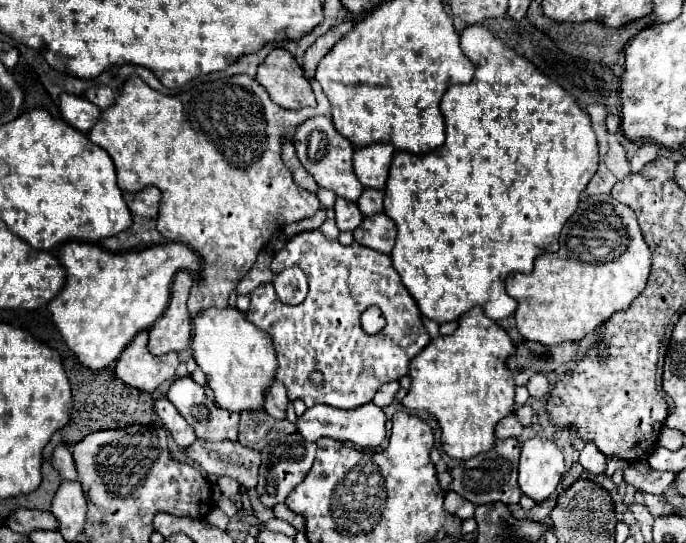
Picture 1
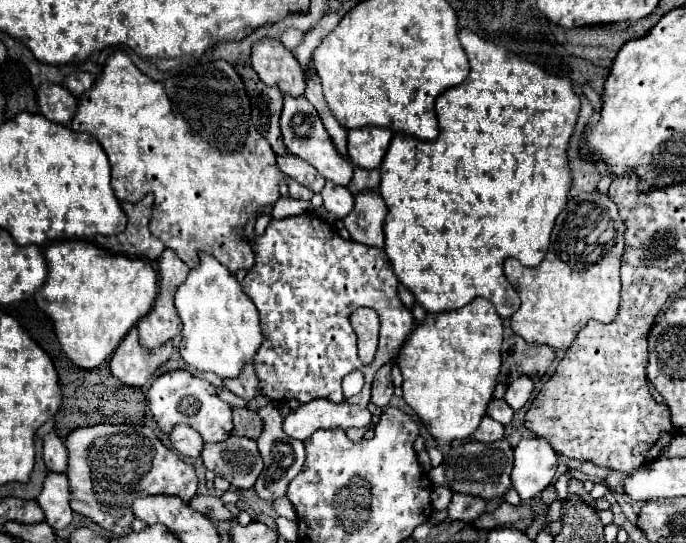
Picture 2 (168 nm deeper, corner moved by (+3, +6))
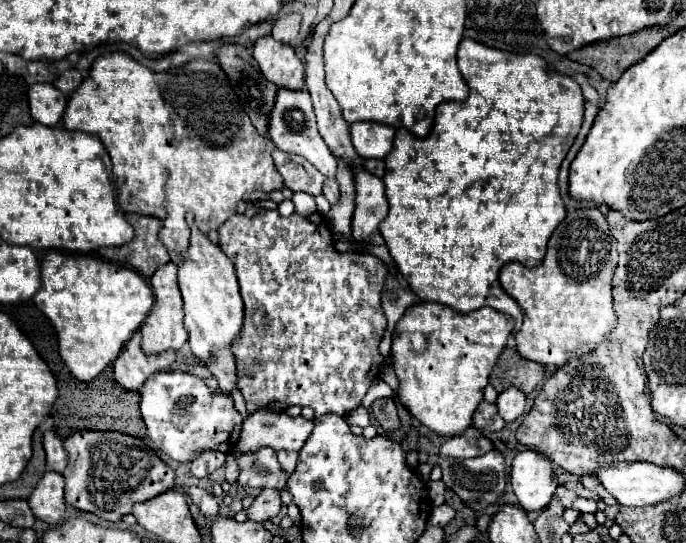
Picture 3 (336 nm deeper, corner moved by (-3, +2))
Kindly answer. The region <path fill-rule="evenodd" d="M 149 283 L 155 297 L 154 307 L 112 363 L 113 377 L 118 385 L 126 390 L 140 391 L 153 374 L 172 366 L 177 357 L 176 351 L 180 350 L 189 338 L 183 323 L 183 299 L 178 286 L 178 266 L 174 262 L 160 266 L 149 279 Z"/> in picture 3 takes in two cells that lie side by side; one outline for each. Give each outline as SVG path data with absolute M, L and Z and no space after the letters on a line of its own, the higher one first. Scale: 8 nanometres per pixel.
M174 262L160 266L149 279L149 283L154 293L155 304L139 327L142 350L148 355L161 354L168 349L180 350L189 336L183 323L183 299L178 286L178 266Z
M137 329L112 363L113 377L122 388L140 391L153 374L172 366L176 355L177 352L171 349L161 354L144 354L141 347L141 331Z

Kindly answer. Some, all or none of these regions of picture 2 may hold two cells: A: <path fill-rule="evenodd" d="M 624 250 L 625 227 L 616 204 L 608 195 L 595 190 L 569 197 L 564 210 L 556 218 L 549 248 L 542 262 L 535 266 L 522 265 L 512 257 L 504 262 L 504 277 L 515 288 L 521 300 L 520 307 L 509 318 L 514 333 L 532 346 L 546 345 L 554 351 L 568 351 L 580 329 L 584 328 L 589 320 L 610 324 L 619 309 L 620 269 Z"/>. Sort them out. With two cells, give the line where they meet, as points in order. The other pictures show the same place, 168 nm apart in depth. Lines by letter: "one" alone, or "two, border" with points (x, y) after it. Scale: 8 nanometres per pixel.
A: one

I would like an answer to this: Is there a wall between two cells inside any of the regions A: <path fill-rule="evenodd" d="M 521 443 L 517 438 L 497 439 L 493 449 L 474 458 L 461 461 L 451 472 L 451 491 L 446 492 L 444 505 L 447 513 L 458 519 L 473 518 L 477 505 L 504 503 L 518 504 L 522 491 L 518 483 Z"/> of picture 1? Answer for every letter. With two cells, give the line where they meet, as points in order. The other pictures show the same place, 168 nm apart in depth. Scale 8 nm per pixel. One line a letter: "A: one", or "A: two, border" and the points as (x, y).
A: two, border (451, 491), (454, 490), (462, 498), (476, 505)

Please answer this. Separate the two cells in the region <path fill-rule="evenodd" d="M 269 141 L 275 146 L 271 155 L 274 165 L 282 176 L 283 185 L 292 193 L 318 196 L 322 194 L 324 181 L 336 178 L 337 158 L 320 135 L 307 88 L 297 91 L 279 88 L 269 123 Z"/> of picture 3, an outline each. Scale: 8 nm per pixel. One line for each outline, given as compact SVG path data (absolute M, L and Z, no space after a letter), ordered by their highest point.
M279 88L269 123L269 141L273 142L275 149L296 154L308 160L320 173L324 174L326 179L336 178L337 158L320 135L312 99L307 88L297 91Z
M280 149L273 150L271 156L282 176L283 185L292 193L305 192L311 196L322 194L326 178L308 160Z

